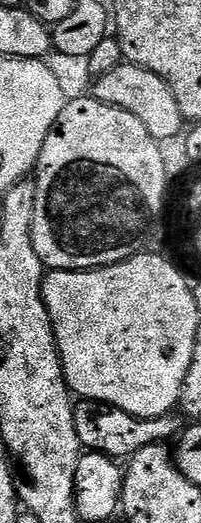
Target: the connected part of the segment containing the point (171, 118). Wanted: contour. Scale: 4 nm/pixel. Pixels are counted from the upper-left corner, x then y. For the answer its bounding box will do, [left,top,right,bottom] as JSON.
[93,64,185,144]

